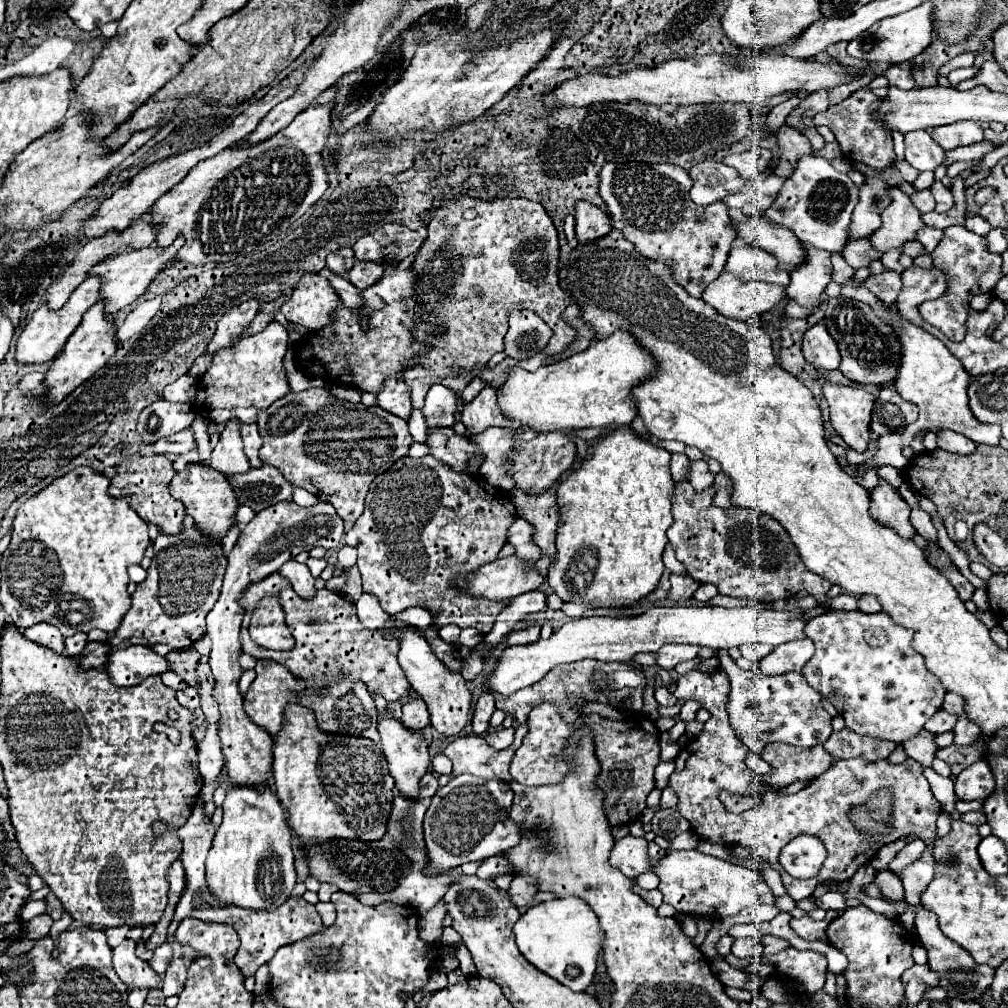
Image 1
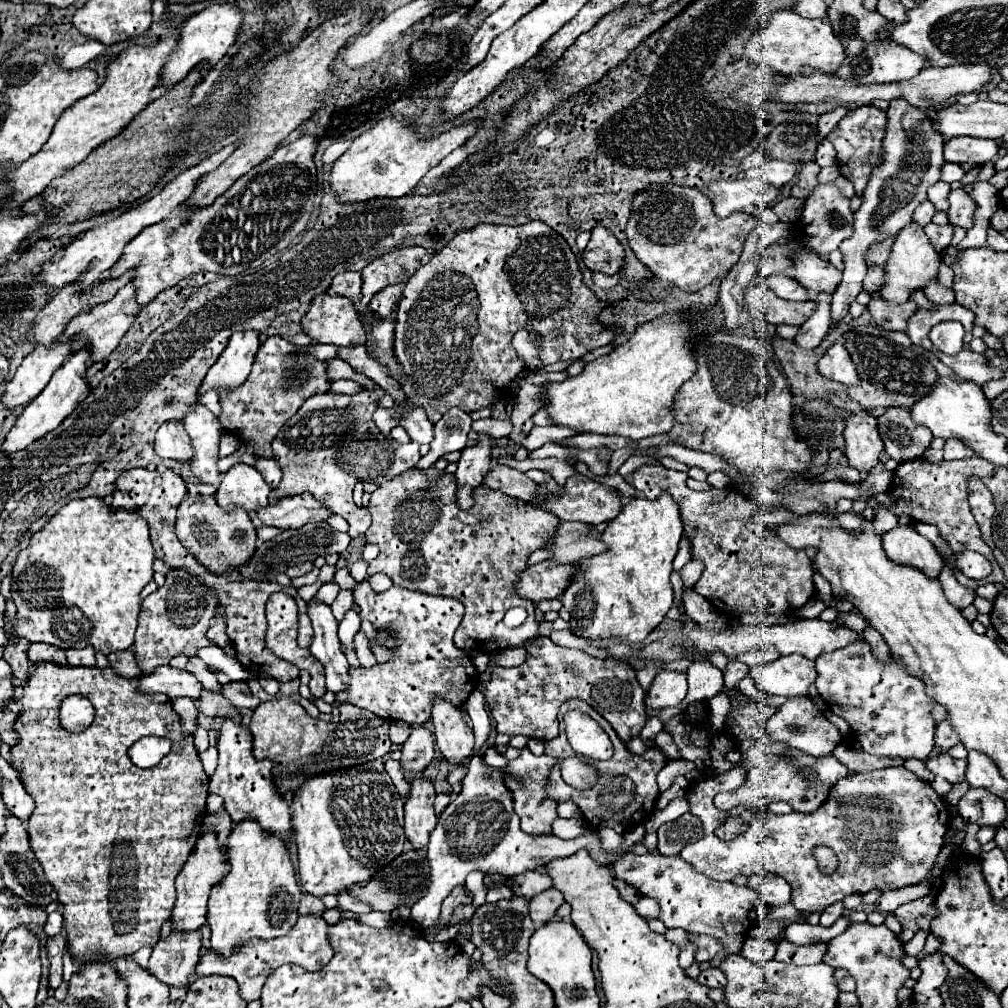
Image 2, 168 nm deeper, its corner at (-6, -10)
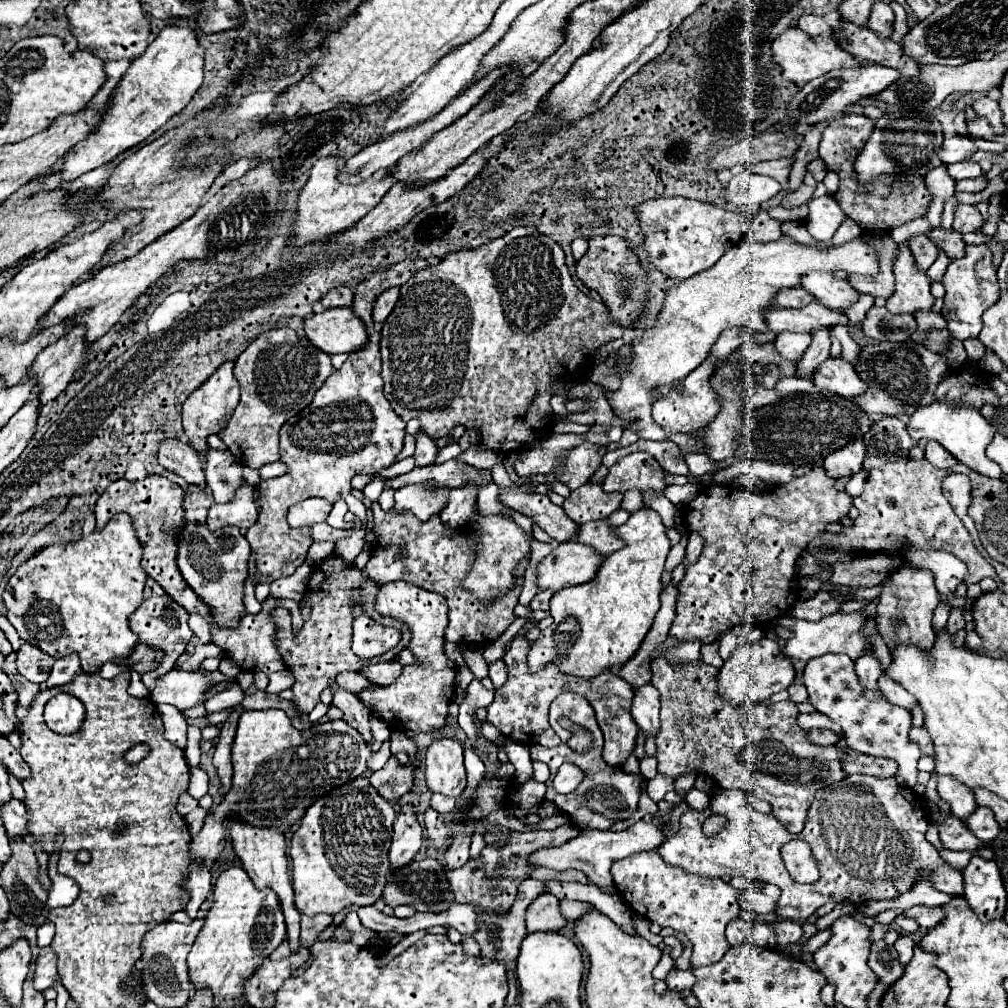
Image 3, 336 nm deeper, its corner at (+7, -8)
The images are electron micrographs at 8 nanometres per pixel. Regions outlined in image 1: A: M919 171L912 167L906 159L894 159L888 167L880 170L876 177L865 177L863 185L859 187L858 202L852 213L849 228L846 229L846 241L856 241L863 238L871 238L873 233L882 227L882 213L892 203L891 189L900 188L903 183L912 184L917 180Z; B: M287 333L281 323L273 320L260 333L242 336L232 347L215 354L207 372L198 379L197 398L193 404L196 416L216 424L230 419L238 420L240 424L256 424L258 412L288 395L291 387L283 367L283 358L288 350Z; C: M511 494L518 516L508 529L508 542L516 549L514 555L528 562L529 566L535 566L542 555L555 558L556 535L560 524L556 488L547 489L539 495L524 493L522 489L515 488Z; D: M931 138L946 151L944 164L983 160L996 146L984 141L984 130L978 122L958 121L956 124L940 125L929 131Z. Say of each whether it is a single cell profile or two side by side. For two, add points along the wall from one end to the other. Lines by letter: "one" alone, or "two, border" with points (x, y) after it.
A: one
B: one
C: two, border (518, 517), (523, 517), (534, 528), (533, 541), (542, 554)
D: two, border (983, 140), (973, 144), (956, 146), (946, 152)

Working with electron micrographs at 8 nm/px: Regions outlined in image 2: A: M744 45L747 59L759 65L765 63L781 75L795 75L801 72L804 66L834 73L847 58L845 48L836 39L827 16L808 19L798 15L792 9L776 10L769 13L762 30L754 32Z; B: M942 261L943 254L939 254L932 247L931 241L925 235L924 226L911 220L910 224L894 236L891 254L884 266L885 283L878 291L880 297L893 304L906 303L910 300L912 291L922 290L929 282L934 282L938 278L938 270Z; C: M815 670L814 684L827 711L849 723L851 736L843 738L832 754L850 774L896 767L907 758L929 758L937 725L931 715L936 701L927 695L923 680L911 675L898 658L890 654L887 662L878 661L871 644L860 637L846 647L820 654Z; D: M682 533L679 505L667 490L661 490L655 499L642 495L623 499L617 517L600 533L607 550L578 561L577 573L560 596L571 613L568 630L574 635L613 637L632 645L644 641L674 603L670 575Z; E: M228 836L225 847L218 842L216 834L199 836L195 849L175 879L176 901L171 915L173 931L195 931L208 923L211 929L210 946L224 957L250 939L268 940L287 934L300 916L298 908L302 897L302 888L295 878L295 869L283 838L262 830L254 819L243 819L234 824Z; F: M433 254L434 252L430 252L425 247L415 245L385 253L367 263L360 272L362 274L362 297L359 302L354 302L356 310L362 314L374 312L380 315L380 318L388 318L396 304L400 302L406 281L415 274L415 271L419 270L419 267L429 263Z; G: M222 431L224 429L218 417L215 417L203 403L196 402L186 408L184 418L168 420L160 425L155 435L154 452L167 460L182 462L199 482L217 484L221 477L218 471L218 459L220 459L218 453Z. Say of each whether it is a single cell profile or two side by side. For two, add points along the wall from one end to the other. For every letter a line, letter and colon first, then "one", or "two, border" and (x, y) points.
A: one
B: one
C: two, border (850, 736), (869, 753), (900, 757), (903, 760)
D: one
E: two, border (225, 847), (227, 871), (209, 891), (206, 921)
F: two, border (403, 284), (396, 282), (384, 286), (369, 302), (369, 308), (372, 311)
G: two, border (180, 419), (189, 437), (189, 444), (193, 449), (193, 455), (187, 461), (182, 462)

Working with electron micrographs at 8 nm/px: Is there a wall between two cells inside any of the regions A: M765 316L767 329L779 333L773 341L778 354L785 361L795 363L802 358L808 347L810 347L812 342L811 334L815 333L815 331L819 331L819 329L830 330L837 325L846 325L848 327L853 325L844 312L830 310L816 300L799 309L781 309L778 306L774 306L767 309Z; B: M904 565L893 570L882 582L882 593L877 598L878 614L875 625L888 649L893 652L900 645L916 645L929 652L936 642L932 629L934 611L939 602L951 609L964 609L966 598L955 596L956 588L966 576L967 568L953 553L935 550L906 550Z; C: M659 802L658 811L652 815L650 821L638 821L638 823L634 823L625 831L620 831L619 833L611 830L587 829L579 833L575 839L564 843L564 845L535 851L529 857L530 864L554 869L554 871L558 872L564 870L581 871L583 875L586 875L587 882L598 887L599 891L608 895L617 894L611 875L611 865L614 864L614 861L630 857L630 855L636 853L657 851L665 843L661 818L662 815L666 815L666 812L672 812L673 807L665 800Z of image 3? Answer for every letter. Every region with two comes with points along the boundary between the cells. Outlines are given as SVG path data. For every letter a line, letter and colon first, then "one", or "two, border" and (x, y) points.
A: two, border (779, 334), (783, 331), (807, 332), (810, 334)
B: two, border (904, 564), (907, 563), (911, 567), (925, 568), (933, 575), (933, 582), (939, 601)
C: one

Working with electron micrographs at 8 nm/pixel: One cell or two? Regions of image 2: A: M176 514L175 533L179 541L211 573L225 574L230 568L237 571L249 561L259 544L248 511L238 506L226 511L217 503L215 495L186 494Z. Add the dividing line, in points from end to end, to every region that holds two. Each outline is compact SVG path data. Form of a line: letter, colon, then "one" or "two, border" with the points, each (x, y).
A: one

